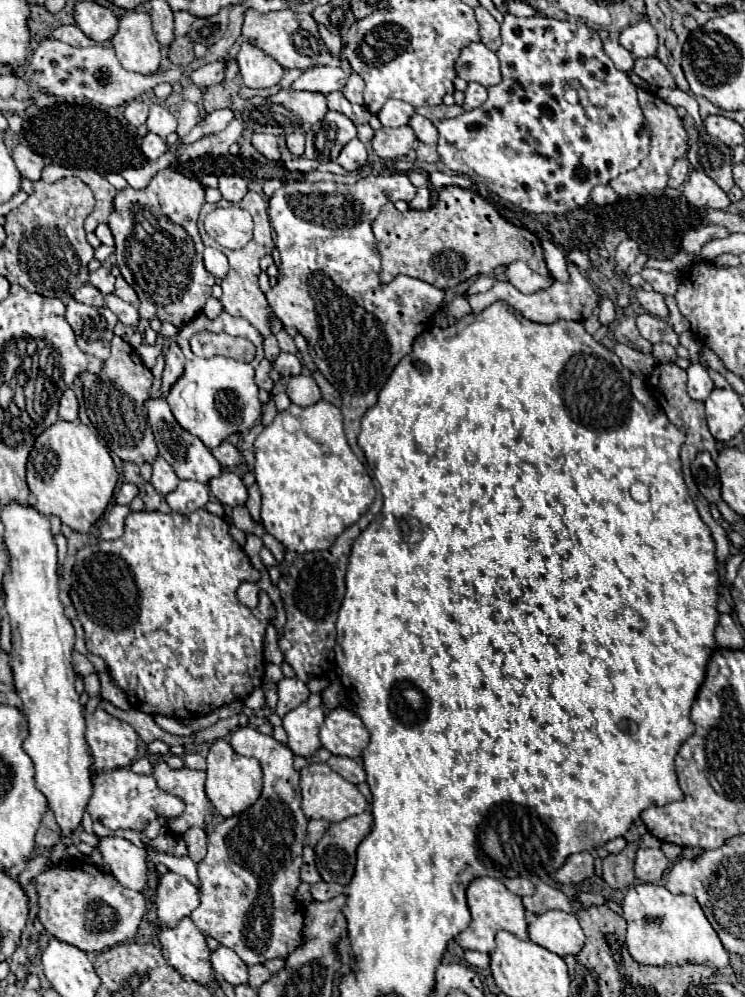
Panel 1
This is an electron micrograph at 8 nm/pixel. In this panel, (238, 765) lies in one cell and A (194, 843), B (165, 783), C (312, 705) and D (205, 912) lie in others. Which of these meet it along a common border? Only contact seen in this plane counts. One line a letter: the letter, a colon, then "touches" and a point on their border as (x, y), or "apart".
A: apart
B: touches (205, 792)
C: apart
D: touches (262, 776)

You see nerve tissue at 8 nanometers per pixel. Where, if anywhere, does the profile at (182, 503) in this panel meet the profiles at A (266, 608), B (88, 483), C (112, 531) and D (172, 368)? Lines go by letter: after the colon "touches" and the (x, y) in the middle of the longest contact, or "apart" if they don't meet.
A: touches (189, 513)
B: apart
C: apart
D: apart

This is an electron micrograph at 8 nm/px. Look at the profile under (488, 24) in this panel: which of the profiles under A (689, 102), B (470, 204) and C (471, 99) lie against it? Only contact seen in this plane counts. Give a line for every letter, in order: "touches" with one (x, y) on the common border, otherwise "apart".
A: apart
B: apart
C: apart

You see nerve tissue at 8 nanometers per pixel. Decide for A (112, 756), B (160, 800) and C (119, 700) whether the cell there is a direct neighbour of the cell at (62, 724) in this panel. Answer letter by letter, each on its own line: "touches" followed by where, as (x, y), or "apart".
A: touches (87, 745)
B: touches (91, 793)
C: apart

